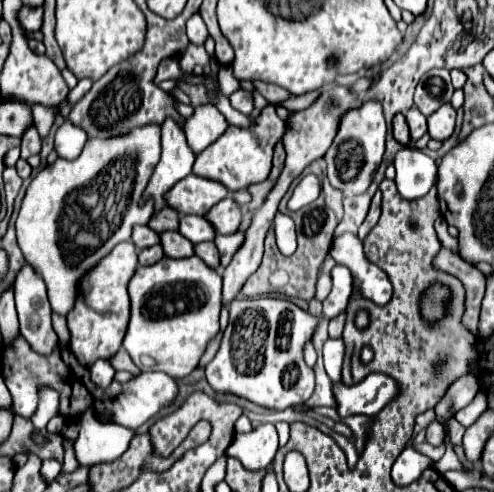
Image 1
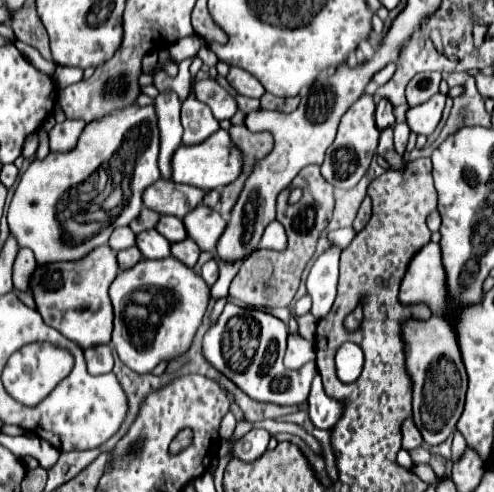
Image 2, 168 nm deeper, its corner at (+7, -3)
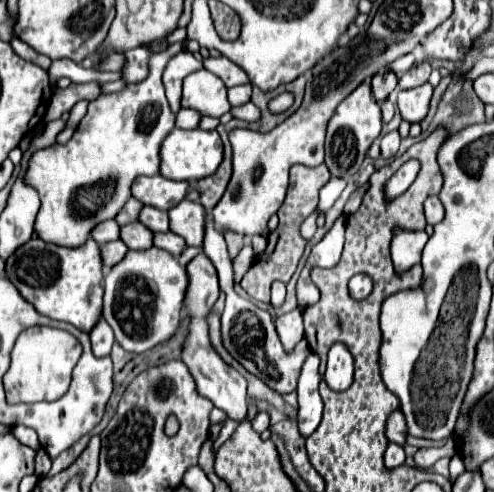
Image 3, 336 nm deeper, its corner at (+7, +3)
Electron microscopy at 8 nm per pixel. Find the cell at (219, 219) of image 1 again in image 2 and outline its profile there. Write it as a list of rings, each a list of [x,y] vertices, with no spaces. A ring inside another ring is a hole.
[[[197,205],[183,217],[187,235],[199,245],[201,251],[211,251],[225,229],[225,219],[207,205]]]

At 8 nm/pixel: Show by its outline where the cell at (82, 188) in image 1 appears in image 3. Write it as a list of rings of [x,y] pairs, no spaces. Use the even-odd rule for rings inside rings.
[[[185,41],[153,53],[149,77],[143,83],[129,83],[125,91],[91,101],[87,115],[65,145],[51,145],[33,153],[25,171],[25,185],[33,187],[41,199],[35,221],[37,237],[61,247],[81,247],[89,239],[93,225],[117,217],[125,201],[131,199],[131,185],[137,177],[159,173],[161,143],[175,127],[175,115],[167,105],[161,73],[169,57],[175,57],[183,47]]]

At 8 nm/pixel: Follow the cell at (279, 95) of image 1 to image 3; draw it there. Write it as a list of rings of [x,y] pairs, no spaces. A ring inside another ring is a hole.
[[[209,57],[209,59],[203,61],[203,65],[205,65],[205,69],[209,69],[217,77],[221,77],[227,87],[251,83],[247,73],[239,65],[235,65],[231,59],[227,59],[227,57]]]

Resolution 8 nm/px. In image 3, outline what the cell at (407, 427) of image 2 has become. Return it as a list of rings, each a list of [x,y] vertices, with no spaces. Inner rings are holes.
[[[393,411],[387,421],[387,439],[397,445],[405,445],[407,439],[407,423],[401,411]]]

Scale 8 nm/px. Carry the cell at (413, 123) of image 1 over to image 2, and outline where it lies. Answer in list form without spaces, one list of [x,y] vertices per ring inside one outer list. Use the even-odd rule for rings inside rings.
[[[399,123],[399,125],[395,125],[395,151],[397,151],[399,155],[403,155],[403,153],[405,153],[409,133],[411,133],[411,131],[409,131],[407,123]]]

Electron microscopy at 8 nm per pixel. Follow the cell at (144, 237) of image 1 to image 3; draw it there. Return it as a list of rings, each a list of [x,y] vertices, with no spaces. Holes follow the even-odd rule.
[[[103,221],[99,223],[93,231],[91,231],[91,237],[99,243],[99,245],[105,245],[109,241],[117,241],[121,239],[121,227],[117,225],[117,221]]]

